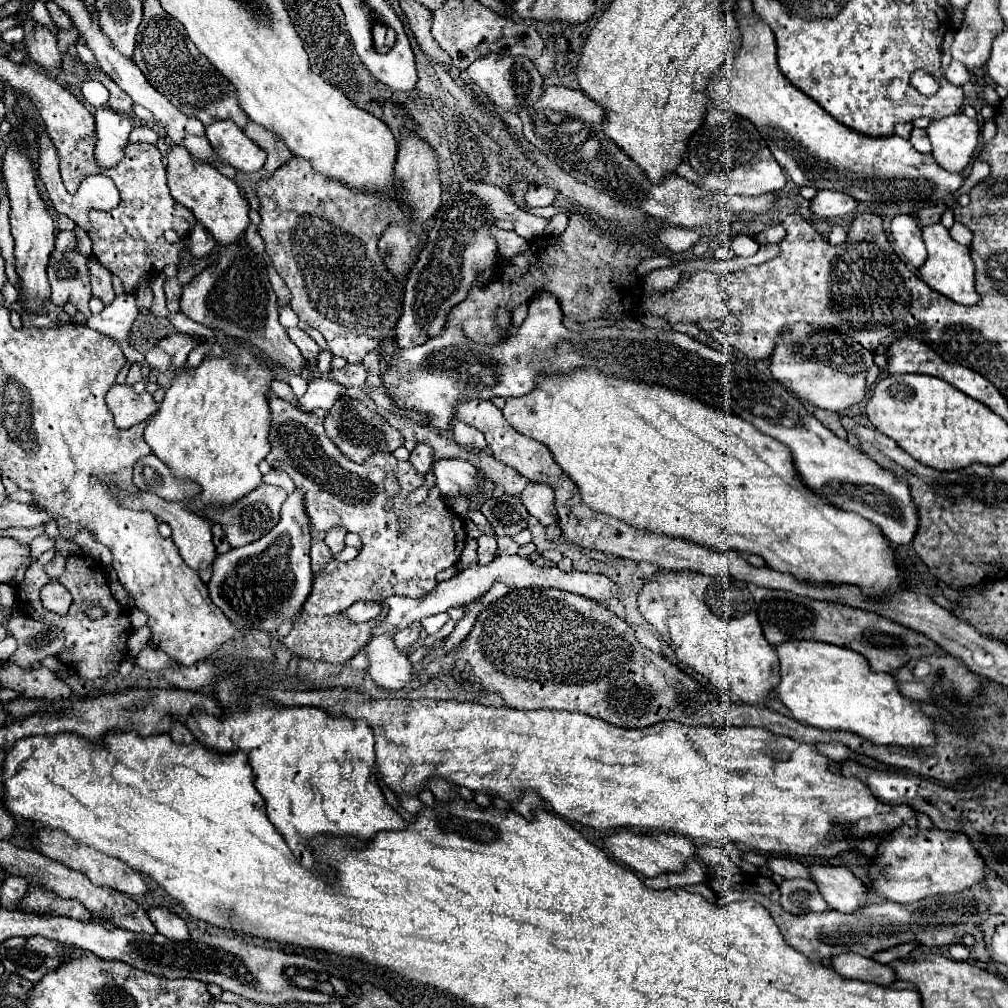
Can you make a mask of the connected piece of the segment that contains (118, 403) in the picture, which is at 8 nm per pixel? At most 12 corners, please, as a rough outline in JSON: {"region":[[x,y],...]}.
{"region":[[114,384],[106,402],[118,428],[146,422],[158,408],[150,394]]}

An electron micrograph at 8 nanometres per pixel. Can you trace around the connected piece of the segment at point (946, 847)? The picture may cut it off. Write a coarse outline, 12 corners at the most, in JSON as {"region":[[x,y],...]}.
{"region":[[900,826],[872,862],[874,890],[910,904],[980,884],[970,838]]}

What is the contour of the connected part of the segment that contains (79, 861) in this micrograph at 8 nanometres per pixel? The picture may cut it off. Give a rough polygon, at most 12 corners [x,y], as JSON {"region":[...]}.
{"region":[[40,828],[30,842],[98,886],[144,896],[148,882],[126,862]]}

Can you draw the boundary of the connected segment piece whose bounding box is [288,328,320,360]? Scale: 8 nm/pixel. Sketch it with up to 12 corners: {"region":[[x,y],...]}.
{"region":[[290,328],[290,340],[306,360],[318,358],[318,346],[300,328]]}

